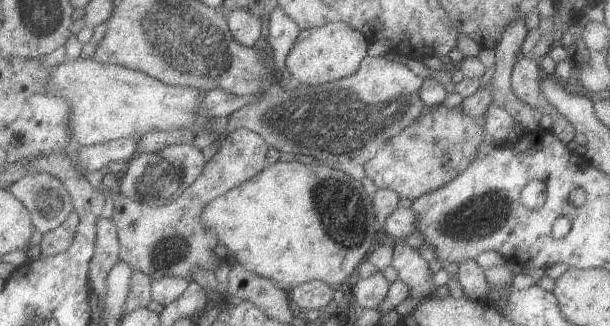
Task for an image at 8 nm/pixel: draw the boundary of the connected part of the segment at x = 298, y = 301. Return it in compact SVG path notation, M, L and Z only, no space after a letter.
M314 280L289 290L293 304L298 310L328 310L334 306L334 293L338 287L328 285L326 281Z

